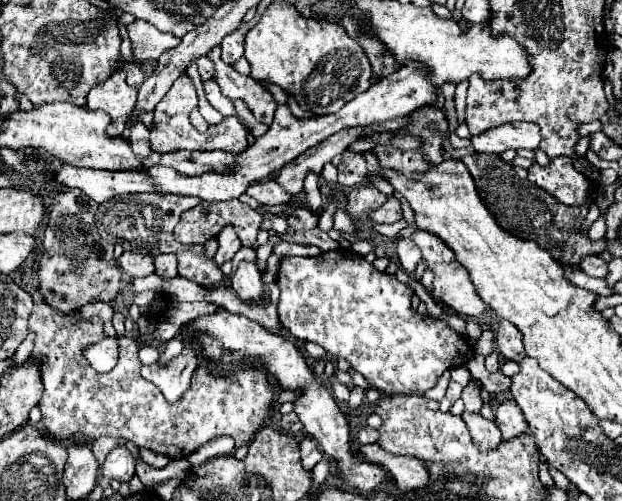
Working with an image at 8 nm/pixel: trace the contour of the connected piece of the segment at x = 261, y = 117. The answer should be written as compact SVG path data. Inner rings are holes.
M213 47L213 51L207 57L215 63L215 81L219 83L223 95L229 99L243 99L251 107L257 121L271 125L277 103L273 101L269 89L261 81L249 75L241 75L233 67L223 63L219 47Z

